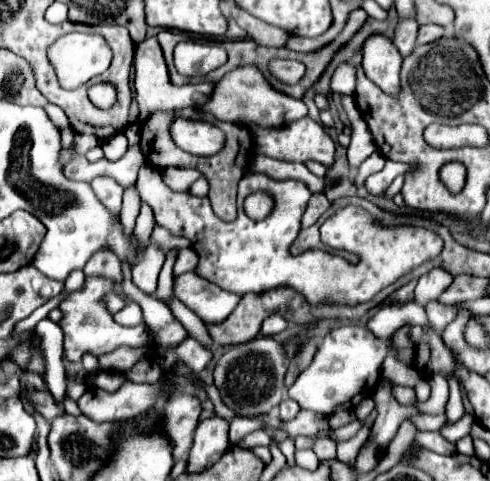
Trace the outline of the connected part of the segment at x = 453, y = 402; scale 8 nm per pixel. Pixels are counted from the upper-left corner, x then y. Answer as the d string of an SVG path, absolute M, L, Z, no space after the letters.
M453 376L447 377L449 384L449 402L447 402L447 418L449 418L449 424L451 422L457 422L461 416L463 416L463 402L460 389L460 383Z

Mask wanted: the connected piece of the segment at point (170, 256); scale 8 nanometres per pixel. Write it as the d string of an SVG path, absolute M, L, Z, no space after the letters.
M171 250L167 254L159 273L156 295L163 302L166 302L173 296L173 266L178 253L177 250Z

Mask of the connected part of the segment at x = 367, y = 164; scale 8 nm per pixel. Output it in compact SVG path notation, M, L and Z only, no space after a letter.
M373 152L373 154L359 166L359 172L357 172L357 176L355 176L355 186L363 186L365 180L367 180L367 176L379 172L383 166L385 166L385 158L383 158L379 152Z

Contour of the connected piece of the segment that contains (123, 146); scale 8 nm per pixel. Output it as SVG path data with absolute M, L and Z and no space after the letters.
M123 133L115 134L109 140L101 140L101 148L105 152L105 158L109 160L119 160L119 156L123 156L128 147L128 140Z

